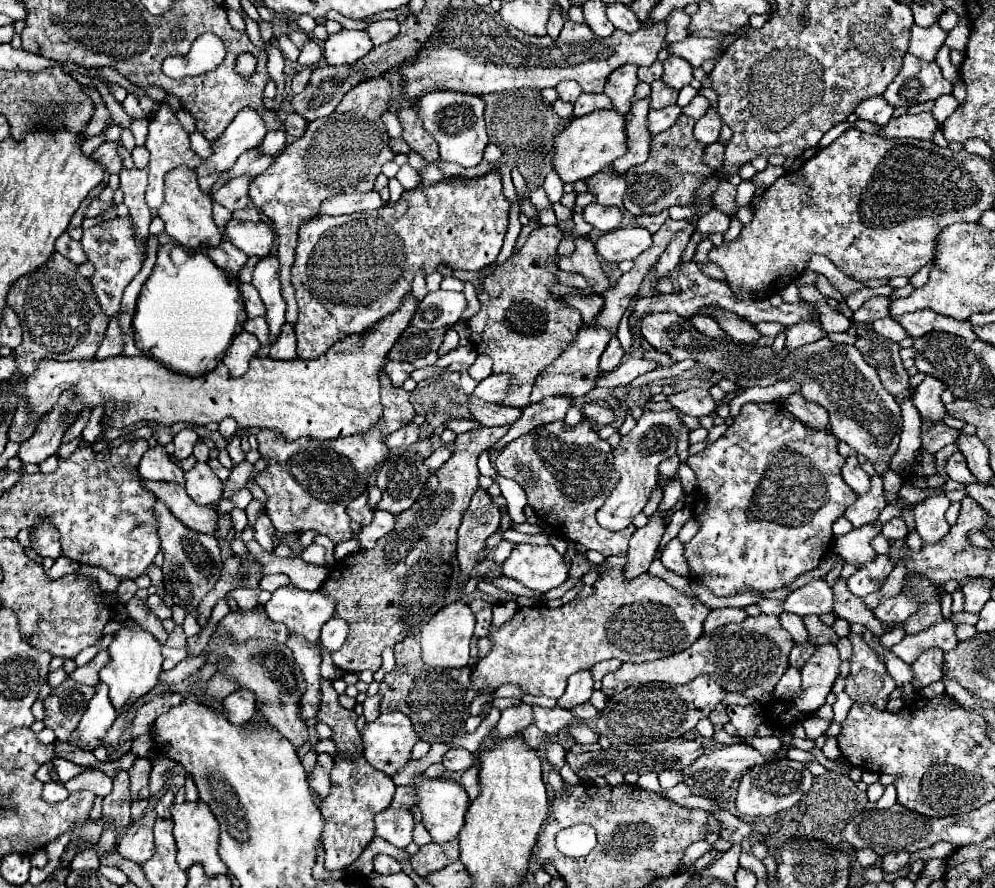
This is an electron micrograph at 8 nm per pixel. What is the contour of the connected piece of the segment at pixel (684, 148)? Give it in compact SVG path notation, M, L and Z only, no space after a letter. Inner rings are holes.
M680 114L680 118L676 120L676 124L670 130L652 138L648 160L640 166L630 168L624 174L626 184L628 184L626 194L624 194L624 206L630 214L634 214L634 216L656 214L656 212L662 212L662 210L676 206L676 204L678 206L692 204L692 196L704 184L704 180L712 174L712 170L702 164L704 146L692 134L694 124L696 124L694 118ZM668 160L674 162L672 168L666 164Z

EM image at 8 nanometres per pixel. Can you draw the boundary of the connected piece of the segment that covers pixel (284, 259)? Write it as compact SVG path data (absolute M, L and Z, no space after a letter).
M372 78L360 82L344 94L334 112L326 118L318 118L308 124L306 134L294 144L286 146L270 168L256 176L250 184L250 200L262 210L274 224L278 234L278 260L280 260L280 282L282 298L286 302L286 320L290 324L298 318L298 306L294 288L290 282L290 266L294 262L294 248L298 228L306 220L318 214L322 200L342 192L370 192L382 164L394 158L388 146L388 132L382 122L382 112L392 104L392 86L384 78Z

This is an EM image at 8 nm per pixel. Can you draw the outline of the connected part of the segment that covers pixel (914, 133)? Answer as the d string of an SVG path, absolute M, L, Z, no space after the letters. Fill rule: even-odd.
M922 112L916 116L900 116L892 118L884 126L886 138L918 138L918 140L932 140L934 134L942 130L942 126L936 122L936 118L930 112Z

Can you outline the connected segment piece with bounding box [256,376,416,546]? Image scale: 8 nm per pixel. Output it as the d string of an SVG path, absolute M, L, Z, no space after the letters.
M386 376L380 378L380 400L384 406L384 412L374 428L370 432L360 432L348 438L336 438L336 440L314 440L314 438L302 438L302 440L282 440L278 432L258 430L256 438L260 444L260 456L268 458L268 474L258 476L256 482L262 486L262 490L268 494L268 516L274 524L274 546L280 544L282 536L294 534L300 536L306 530L314 530L316 534L328 536L334 546L354 538L350 530L350 518L346 514L346 506L354 496L362 494L368 486L368 480L372 472L376 472L378 464L386 460L388 446L384 444L384 438L412 422L416 416L412 404L410 404L410 392L404 388L394 388Z

